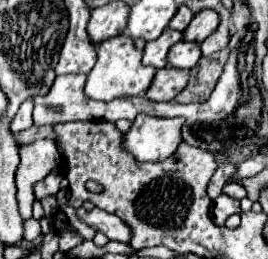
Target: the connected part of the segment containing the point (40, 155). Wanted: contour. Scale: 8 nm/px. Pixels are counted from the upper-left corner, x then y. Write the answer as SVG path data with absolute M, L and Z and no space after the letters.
M36 140L32 146L24 146L20 150L20 166L16 172L16 186L18 186L18 206L22 218L32 216L32 202L34 192L32 186L46 178L50 170L60 162L60 152L52 140Z

